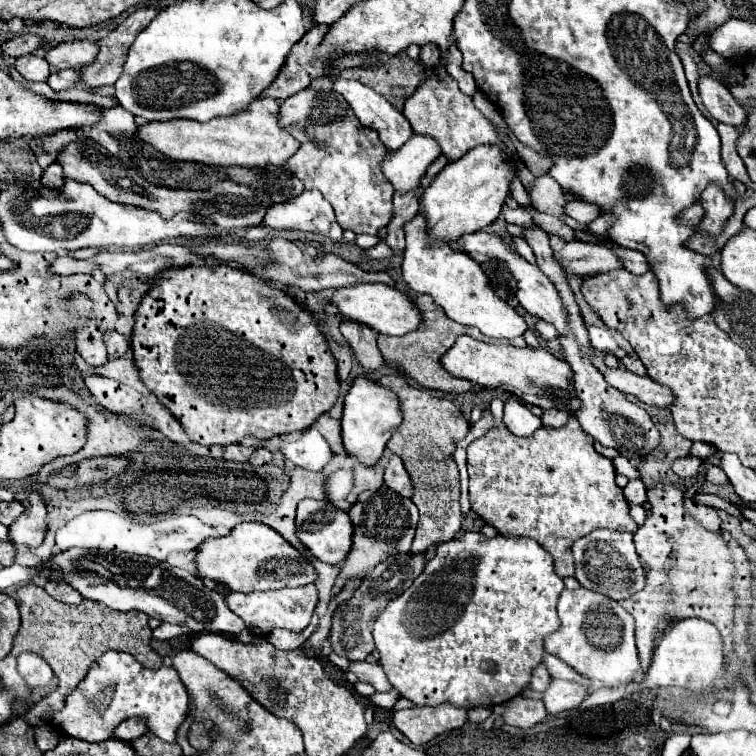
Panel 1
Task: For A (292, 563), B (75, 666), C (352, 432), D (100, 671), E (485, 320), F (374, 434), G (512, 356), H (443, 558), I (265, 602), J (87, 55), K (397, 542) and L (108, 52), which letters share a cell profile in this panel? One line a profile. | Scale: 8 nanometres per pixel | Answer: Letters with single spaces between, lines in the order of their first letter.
A
B
C F
D
E
G
H
I
J
K
L

